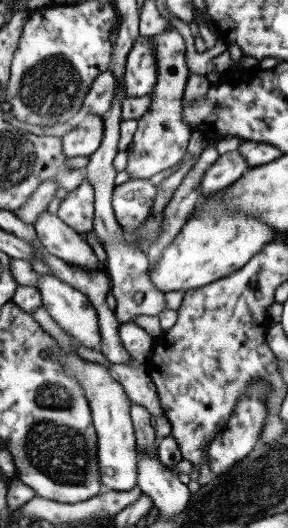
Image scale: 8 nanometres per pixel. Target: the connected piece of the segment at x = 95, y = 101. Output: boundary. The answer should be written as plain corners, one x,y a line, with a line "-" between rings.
106,69
91,83
81,109
84,109
84,113
102,116
109,111
113,93
115,93
115,75

